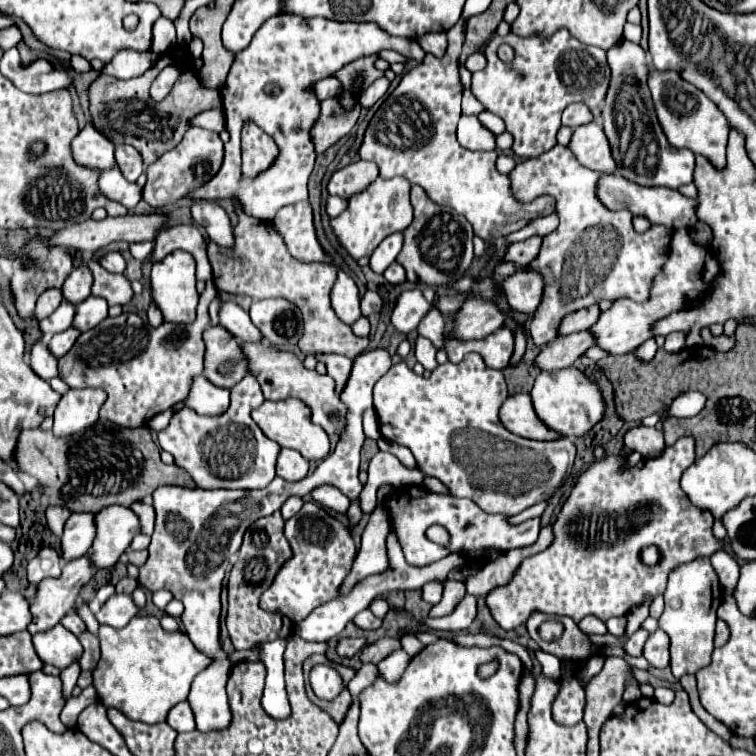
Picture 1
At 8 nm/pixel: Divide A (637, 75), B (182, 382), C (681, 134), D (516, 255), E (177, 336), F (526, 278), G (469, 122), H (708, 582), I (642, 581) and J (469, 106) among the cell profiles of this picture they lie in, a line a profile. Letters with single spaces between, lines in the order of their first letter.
A
B E
C
D
F
G
H
I
J

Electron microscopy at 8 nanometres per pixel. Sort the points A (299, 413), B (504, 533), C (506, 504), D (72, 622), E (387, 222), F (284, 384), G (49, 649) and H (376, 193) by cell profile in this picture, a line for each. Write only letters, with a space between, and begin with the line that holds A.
A
B
C
D
E H
F
G

